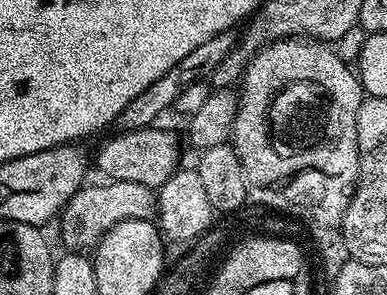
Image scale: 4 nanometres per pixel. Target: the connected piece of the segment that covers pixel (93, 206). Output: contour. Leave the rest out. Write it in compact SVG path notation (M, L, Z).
M111 180L105 181L103 184L105 186L85 185L60 211L58 215L60 238L72 249L69 251L83 251L80 250L83 246L95 247L96 243L104 237L105 232L120 222L131 218L152 220L157 217L157 191L153 187L146 184Z

